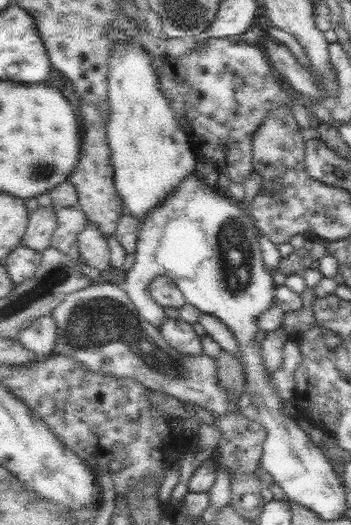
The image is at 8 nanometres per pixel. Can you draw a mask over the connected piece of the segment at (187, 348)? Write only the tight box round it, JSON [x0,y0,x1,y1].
[161,318,205,357]

